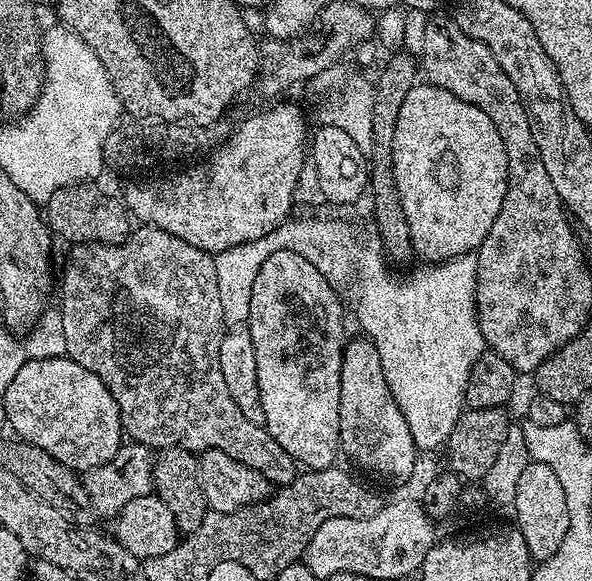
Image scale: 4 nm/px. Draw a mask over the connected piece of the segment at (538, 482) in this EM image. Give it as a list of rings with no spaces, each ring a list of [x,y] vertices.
[[[534,460],[529,462],[519,478],[511,508],[516,511],[515,528],[519,529],[522,539],[526,539],[533,562],[550,559],[550,555],[562,547],[562,538],[570,527],[570,511],[566,511],[566,491],[549,465]]]

